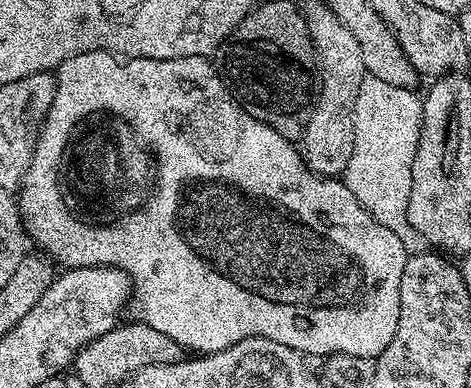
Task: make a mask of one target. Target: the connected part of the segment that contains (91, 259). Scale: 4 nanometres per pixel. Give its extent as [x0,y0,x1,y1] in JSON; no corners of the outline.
[23,52,409,358]

